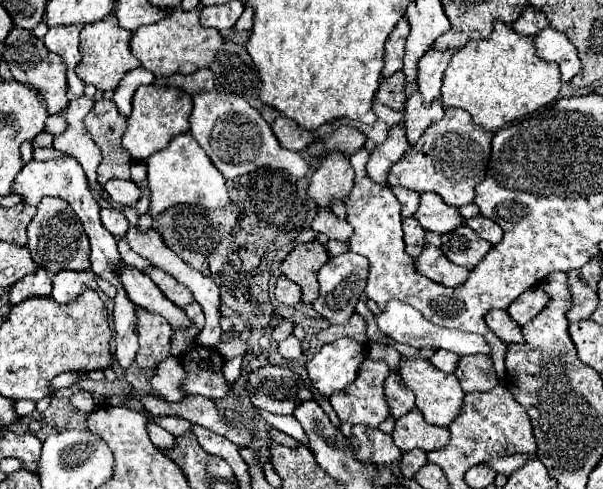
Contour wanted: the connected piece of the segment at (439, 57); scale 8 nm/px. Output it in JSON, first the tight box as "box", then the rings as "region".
{"box":[416,50,454,106],"region":[[[428,50],[420,58],[418,76],[416,76],[416,90],[422,94],[426,106],[434,100],[440,100],[442,76],[444,76],[444,70],[446,70],[452,54],[454,54],[452,50],[446,50],[446,52]]]}

